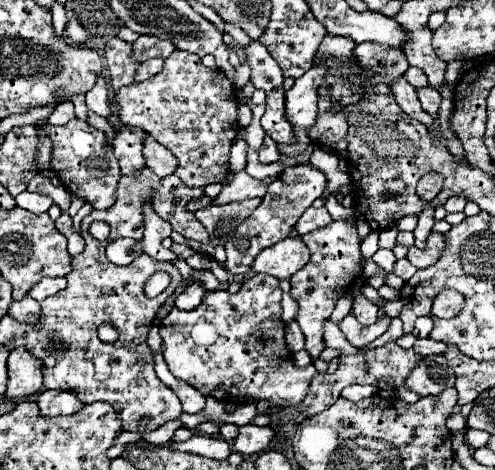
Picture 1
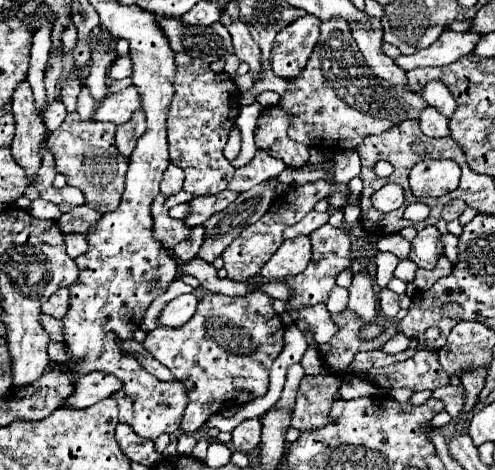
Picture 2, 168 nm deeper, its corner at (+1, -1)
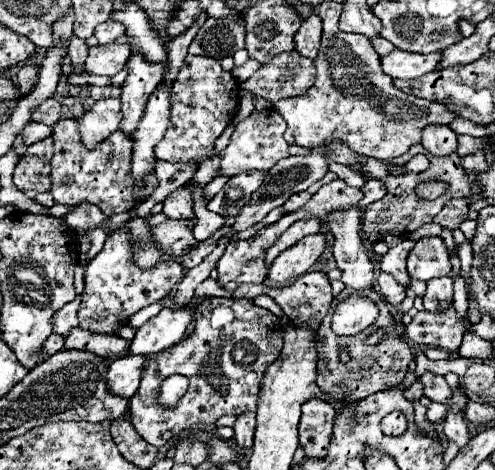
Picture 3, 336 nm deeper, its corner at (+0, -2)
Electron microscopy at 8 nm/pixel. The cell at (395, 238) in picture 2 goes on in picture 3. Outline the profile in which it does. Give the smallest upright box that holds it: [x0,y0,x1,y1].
[380,239,414,288]

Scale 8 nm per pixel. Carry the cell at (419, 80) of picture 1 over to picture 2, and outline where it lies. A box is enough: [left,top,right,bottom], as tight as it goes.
[421,81,457,117]

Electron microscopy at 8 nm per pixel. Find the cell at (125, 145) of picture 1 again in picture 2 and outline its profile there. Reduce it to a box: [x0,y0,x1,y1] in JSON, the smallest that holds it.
[115,109,145,157]

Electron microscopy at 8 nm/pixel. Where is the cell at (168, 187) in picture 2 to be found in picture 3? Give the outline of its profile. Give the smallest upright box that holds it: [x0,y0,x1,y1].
[164,186,194,220]

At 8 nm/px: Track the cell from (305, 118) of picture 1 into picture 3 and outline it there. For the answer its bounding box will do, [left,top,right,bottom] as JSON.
[218,110,288,176]

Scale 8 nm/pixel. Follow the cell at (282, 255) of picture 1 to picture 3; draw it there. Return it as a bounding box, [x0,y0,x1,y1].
[268,234,326,284]

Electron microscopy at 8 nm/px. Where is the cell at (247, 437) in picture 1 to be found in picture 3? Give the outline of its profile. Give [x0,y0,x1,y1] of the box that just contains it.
[234,412,256,448]

